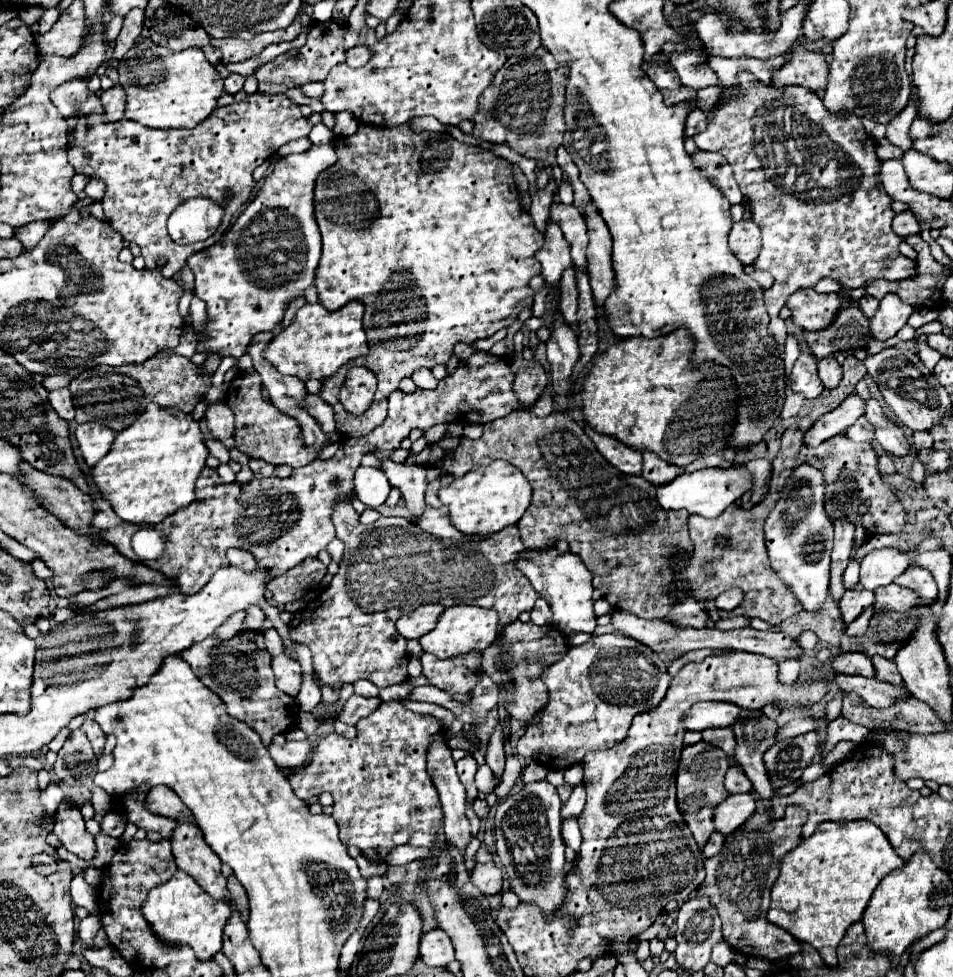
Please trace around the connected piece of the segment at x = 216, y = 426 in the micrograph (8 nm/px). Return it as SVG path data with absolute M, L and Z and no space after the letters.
M215 402L215 404L209 404L207 406L207 426L209 430L213 432L213 436L223 442L227 448L233 448L235 446L235 440L233 440L233 412L231 408L225 404L225 402Z

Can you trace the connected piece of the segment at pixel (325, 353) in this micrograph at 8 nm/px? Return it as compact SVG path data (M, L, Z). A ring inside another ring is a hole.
M349 302L335 312L325 310L321 304L305 304L295 314L293 322L287 328L283 328L277 336L273 336L273 340L265 346L263 356L281 374L297 376L303 382L311 378L323 380L335 374L351 358L357 358L369 352L365 330L361 326L363 310L365 308L361 302Z

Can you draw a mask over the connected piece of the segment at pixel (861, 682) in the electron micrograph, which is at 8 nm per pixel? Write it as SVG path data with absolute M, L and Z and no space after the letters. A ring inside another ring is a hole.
M837 674L835 680L837 688L841 692L857 692L863 696L867 704L873 708L887 708L891 706L897 698L905 696L907 690L905 686L893 686L887 682L881 682L877 678L863 678L863 676L847 676L847 674Z

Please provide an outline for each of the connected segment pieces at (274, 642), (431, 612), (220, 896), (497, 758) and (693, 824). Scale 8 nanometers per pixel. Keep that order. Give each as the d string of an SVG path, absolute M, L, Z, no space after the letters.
M269 628L263 636L265 636L267 652L269 652L271 656L277 656L277 654L281 654L281 652L283 652L283 642L281 642L281 638L279 638L279 634L277 634L277 630L275 630L275 628Z
M427 604L427 606L421 606L405 616L401 616L397 620L397 630L403 638L407 640L419 640L423 634L427 634L429 630L435 628L441 612L445 608L441 604Z
M179 824L171 838L175 864L187 872L213 898L231 904L227 880L221 874L221 860L205 844L201 830L195 824Z
M501 724L495 728L495 732L493 732L491 740L489 740L487 766L493 770L495 786L499 786L503 770L505 770L505 750L503 750L503 728L501 728Z
M699 742L695 746L685 746L681 760L679 760L679 770L677 770L677 802L679 810L693 832L699 848L703 848L713 834L713 810L717 804L721 804L729 792L723 786L725 772L729 770L729 760L727 754L721 752L721 748L711 746L707 742Z

